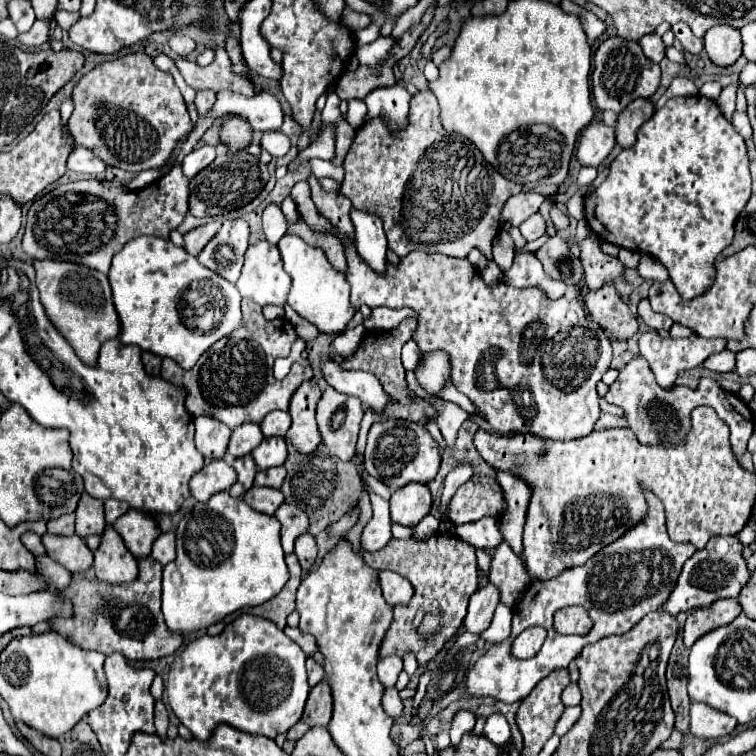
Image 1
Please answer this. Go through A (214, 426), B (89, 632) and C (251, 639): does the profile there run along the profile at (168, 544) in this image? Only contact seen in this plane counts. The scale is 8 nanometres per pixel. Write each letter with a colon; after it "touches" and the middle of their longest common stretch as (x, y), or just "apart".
A: apart
B: touches (156, 560)
C: apart

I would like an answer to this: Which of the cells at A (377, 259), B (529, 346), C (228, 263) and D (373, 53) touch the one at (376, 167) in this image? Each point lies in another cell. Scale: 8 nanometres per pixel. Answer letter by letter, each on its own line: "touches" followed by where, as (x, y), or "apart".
A: touches (380, 220)
B: touches (433, 253)
C: apart
D: apart

